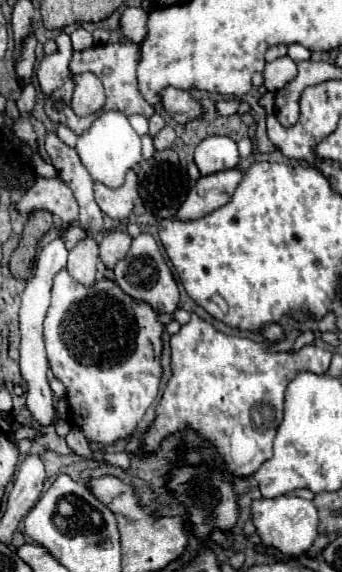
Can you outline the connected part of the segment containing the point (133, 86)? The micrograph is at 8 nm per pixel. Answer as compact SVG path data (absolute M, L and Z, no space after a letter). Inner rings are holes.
M117 42L117 44L95 44L83 52L75 52L71 60L71 72L81 74L81 72L93 72L105 86L107 102L105 110L119 110L125 116L129 114L141 114L145 118L155 114L155 108L143 100L143 96L137 90L137 64L139 64L139 44L135 42Z

